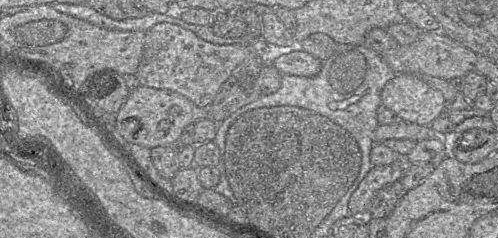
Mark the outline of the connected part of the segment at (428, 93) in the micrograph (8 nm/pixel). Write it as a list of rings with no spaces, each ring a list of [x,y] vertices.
[[[399,73],[389,80],[381,92],[382,105],[407,123],[430,126],[446,110],[443,94],[421,79],[421,76]]]

